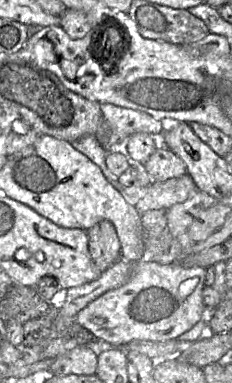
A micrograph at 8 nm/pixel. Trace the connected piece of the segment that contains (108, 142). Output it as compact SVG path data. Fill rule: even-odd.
M101 104L103 122L95 137L108 153L127 153L129 138L139 132L148 133L159 139L163 132L162 122L147 113Z

